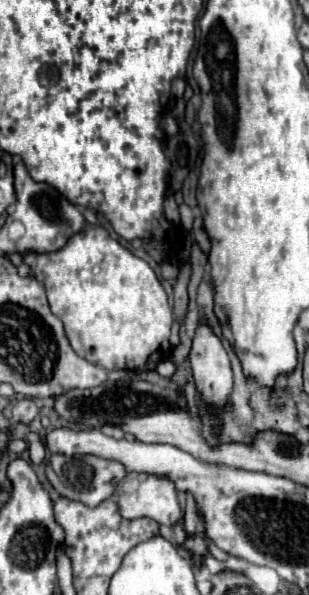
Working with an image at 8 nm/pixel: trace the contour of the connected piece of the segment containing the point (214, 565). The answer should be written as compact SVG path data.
M207 554L206 558L204 559L204 564L209 568L209 571L212 574L218 574L220 572L234 572L234 570L227 567L223 562L216 560L211 554Z

